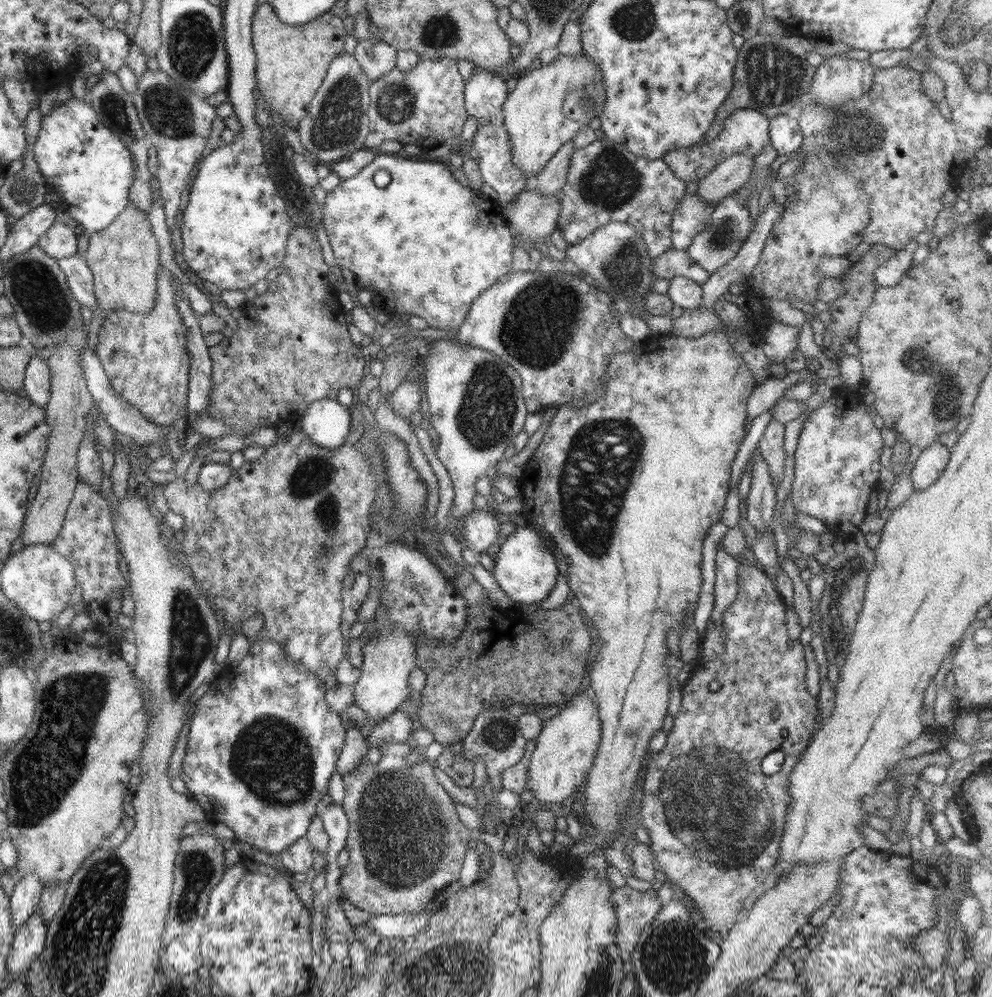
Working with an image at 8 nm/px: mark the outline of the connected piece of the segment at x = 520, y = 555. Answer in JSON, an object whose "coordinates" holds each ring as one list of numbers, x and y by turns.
{"coordinates":[[534,525,517,527,515,532,500,542,500,551,494,560,492,573,498,586,508,598,524,606,548,598,559,574,556,567,556,556,552,553,551,546,546,544,546,538,538,533,539,531,543,532]]}

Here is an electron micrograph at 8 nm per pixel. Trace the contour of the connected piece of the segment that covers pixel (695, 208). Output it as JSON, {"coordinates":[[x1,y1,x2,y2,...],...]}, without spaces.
{"coordinates":[[696,193,684,196,672,213,670,232,673,248,686,251,694,237,706,228,707,220,717,205,700,200]]}

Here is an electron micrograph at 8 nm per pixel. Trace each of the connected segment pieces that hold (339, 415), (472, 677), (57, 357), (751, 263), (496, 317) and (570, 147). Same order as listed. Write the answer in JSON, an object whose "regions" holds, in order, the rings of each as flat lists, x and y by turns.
{"regions":[[[318,400,302,415,302,432,317,446,339,448,348,443,352,415,337,400]],[[432,546,422,548,422,552,442,571,447,581,459,590,466,601,467,627,457,640,444,642,419,636,416,642,416,666,426,674,426,686,421,690,422,707,418,713,422,728,434,734,434,740,449,748,460,742,468,734,478,714,492,708,501,708,503,700,510,699,521,706,538,706,554,709,568,702,582,688,584,671,591,662,588,653,595,649,596,638,589,631,582,610,575,604,566,602,560,608,521,611,521,609,501,608,486,593,470,572]],[[83,324,67,332,66,338,54,346,54,354,45,361,50,371,50,400,46,406,45,416,50,428,47,450,40,472,40,483,36,497,25,514,24,527,20,534,22,544,51,544,62,530,66,511,73,497,79,476,77,472,77,455,84,440,85,427,90,410,95,402,87,387,86,376,81,367,81,354,87,345]],[[774,201,768,203,766,211,760,215,756,227,740,247,736,256,722,265,715,273,709,275,708,280,701,285,703,297,698,306,699,309,712,311,714,302,724,292,729,291,731,284,743,283,746,278,751,276,754,267,759,263,766,239,781,218,782,212,782,206,778,206]],[[537,268,535,271,510,271,501,279,496,280,490,288,486,288,484,292,480,293,478,298,470,305,470,310,466,315,466,320,458,327,456,336,459,345,474,345,478,348,483,348,496,356,499,356,504,362,507,362,518,374,521,376,521,382,524,384,522,388,522,395,525,401,528,413,540,413,547,411,552,407,558,405,570,404,573,400,584,400,585,403,594,403,606,393,607,376,606,367,613,354,617,352,628,352,632,350,636,343,625,335,625,332,619,327,619,320,617,319,617,310,613,305,612,295,604,291,598,284,592,283,587,278,582,278,569,273,568,271,554,271,553,273,543,273]],[[573,140,564,143,546,166,534,176,532,189,542,196,556,196,567,181,570,161,575,151]]]}

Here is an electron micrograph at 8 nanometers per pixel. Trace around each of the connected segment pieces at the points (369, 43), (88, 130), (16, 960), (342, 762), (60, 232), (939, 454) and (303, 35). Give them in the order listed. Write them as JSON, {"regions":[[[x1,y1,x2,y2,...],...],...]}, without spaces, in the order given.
{"regions":[[[378,38,358,40,353,58,371,81,396,67,396,50]],[[72,96,64,104,56,105,50,114,41,118,41,127,33,143,34,160,44,175,48,188,58,192,60,200,66,204,66,212,85,228,92,232,106,228,124,207,130,204,128,189,134,178,135,160,130,150,103,122,92,105]],[[38,911,34,912,15,932,15,936,8,954,7,981,22,978,30,964,36,960,36,956,42,954,46,942,46,926,42,922,42,916]],[[356,724,345,731,344,744,335,768,341,775,352,772,367,756,368,744,362,734,362,728]],[[54,221,52,226,40,237,37,245,48,256,56,260,76,255,77,236,68,225]],[[938,441,923,449,916,464,910,467,915,490,921,491,934,484,946,469,949,457,949,449]],[[269,2,258,4,252,19,252,42,256,56,255,78,257,89,266,100,267,111,282,120,286,126,297,128,298,123,307,118,312,99,323,83,332,60,345,51,345,36,346,30,342,19,330,12,317,16,309,23,292,25,282,22]]]}

